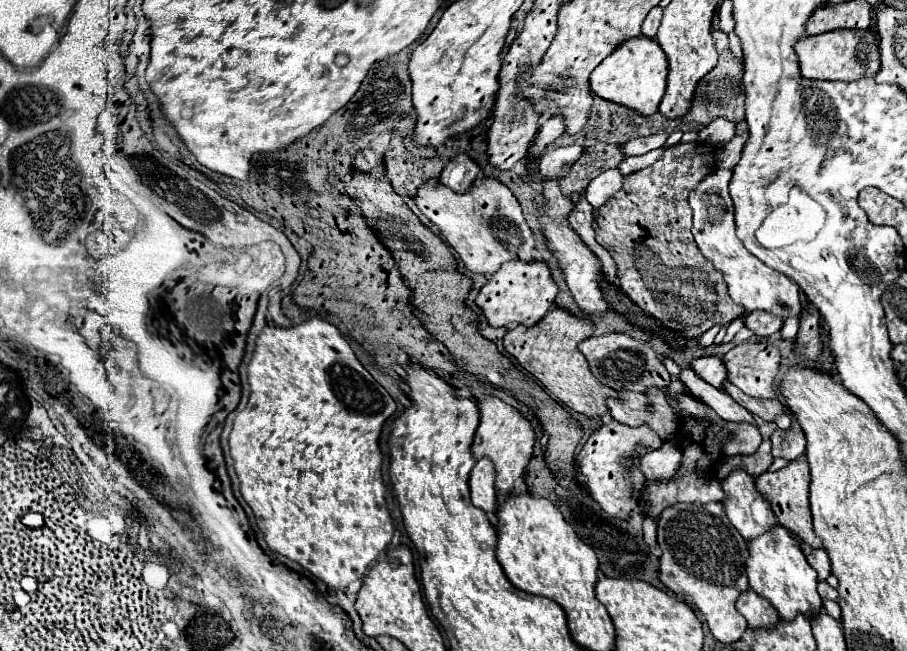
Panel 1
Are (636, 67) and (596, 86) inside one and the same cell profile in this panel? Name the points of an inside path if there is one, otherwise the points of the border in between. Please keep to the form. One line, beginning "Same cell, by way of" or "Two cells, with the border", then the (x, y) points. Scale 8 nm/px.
Same cell, by way of (603, 88)

